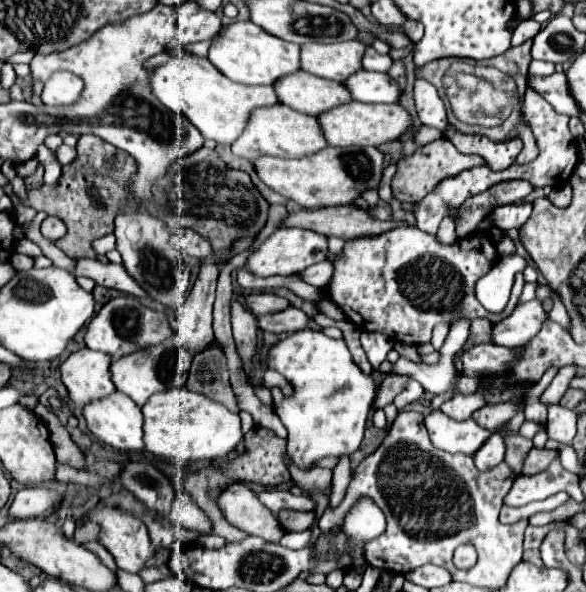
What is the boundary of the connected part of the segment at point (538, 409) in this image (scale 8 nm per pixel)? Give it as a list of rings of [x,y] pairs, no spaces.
[[[557,370],[545,372],[543,378],[541,378],[541,382],[539,382],[537,386],[533,386],[531,392],[525,396],[525,404],[527,404],[527,406],[525,406],[525,418],[527,418],[527,420],[537,422],[537,420],[545,420],[545,418],[547,418],[547,408],[539,402],[539,396],[541,396],[543,390],[549,386],[549,382],[553,380],[555,374],[557,374]]]

